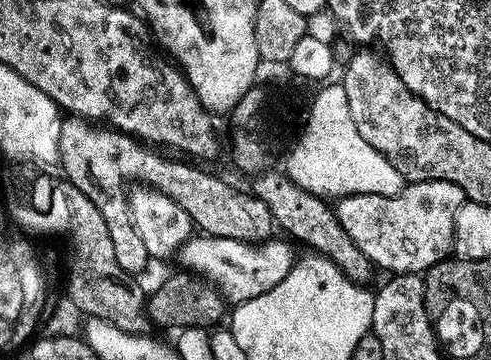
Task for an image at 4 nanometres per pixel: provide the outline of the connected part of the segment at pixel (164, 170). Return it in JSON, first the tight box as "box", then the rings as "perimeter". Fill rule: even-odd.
{"box":[59,116,274,276],"perimeter":[[[76,116],[62,117],[59,128],[60,169],[64,177],[75,184],[79,192],[83,192],[83,196],[87,196],[87,200],[91,200],[91,204],[99,208],[99,216],[103,216],[107,232],[111,232],[111,244],[115,244],[115,260],[119,260],[119,268],[123,268],[123,272],[141,276],[145,270],[145,262],[150,261],[147,248],[143,248],[143,240],[139,240],[139,232],[133,227],[129,215],[125,178],[137,178],[133,180],[151,186],[175,200],[175,204],[179,204],[193,217],[194,227],[206,235],[254,244],[261,244],[274,237],[273,214],[256,194],[248,189],[236,190],[231,183],[200,170],[197,167],[200,165],[190,164],[188,161],[171,162],[152,154],[146,148],[149,149],[136,137],[116,128],[94,125],[92,121]]]}

